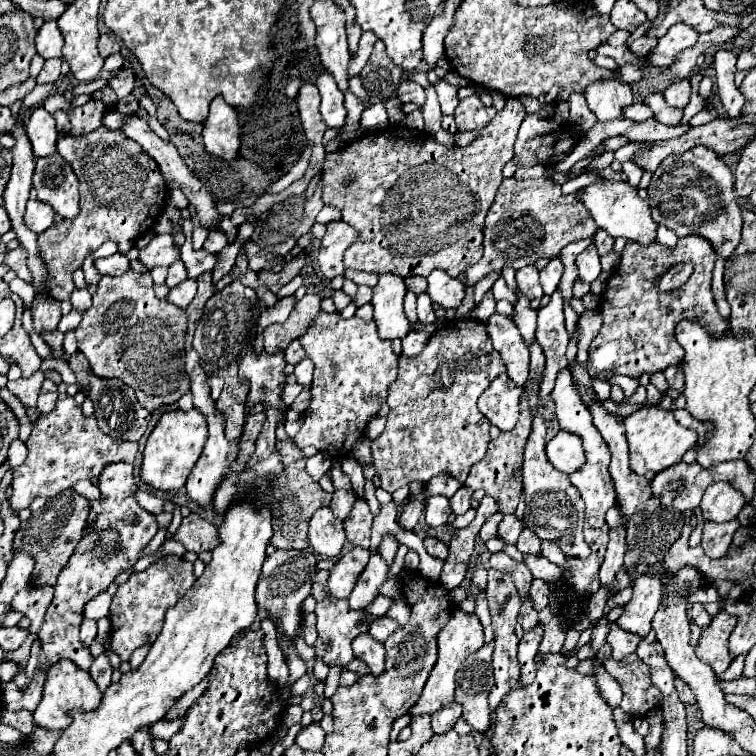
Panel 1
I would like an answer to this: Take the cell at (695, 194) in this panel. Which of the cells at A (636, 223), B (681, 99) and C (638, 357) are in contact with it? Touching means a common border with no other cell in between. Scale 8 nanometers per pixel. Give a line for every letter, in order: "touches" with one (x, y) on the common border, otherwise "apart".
A: touches (650, 212)
B: apart
C: touches (705, 239)

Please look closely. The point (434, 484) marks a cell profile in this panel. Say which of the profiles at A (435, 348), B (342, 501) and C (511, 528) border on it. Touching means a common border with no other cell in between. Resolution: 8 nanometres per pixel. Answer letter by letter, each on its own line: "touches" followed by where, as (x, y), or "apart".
A: touches (446, 474)
B: apart
C: apart

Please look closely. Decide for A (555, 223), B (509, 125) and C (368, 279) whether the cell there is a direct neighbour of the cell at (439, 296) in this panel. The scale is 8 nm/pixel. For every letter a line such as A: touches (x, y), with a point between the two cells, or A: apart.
A: touches (464, 296)
B: touches (444, 270)
C: apart

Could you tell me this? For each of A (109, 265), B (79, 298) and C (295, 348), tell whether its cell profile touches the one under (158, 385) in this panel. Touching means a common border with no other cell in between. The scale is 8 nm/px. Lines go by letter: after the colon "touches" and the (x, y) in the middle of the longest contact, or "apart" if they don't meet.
A: touches (116, 276)
B: touches (89, 306)
C: apart

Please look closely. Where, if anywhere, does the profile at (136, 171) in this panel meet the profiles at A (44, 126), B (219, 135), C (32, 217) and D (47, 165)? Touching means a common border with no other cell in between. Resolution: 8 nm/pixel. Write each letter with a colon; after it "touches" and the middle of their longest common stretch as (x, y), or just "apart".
A: touches (56, 143)
B: apart
C: touches (47, 229)
D: touches (69, 163)

